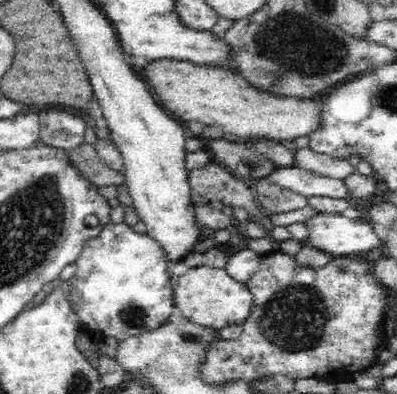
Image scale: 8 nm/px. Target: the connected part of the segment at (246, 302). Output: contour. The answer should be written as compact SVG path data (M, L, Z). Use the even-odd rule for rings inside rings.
M201 266L189 268L174 282L174 305L193 324L213 330L241 325L253 310L253 294L245 283L235 280L225 268Z

